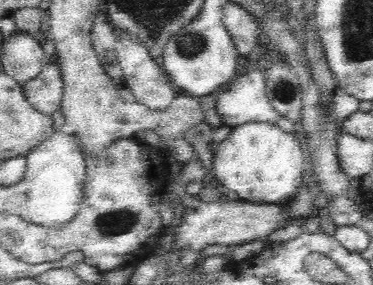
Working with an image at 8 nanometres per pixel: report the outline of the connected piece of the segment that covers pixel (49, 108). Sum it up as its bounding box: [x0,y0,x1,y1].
[22,63,63,116]

